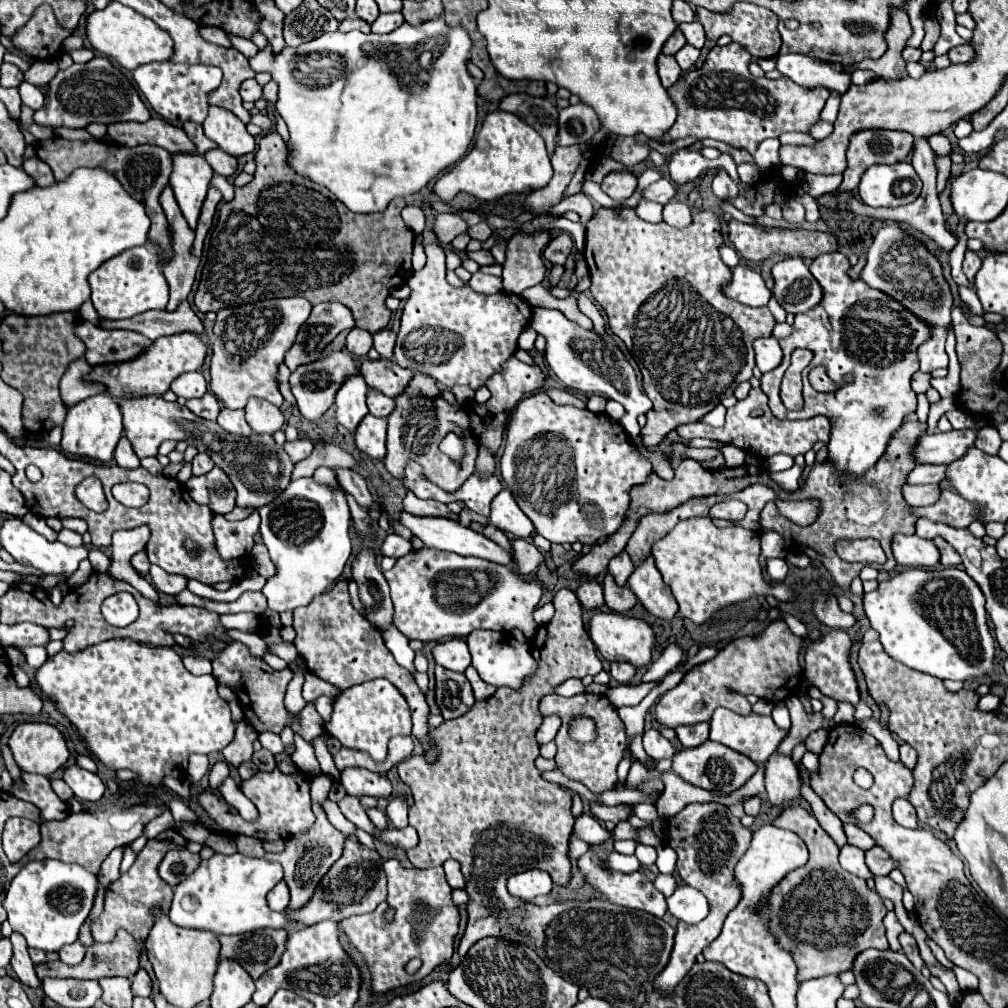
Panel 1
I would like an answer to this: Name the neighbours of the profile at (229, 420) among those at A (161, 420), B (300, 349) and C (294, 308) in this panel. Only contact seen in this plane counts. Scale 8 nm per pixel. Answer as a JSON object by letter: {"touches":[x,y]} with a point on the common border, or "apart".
{"A":{"touches":[230,432]},"B":"apart","C":{"touches":[233,408]}}

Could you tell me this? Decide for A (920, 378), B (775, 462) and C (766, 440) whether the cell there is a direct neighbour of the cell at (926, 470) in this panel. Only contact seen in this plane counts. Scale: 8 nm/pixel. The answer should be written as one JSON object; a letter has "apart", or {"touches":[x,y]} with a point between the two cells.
{"A":"apart","B":"apart","C":"apart"}

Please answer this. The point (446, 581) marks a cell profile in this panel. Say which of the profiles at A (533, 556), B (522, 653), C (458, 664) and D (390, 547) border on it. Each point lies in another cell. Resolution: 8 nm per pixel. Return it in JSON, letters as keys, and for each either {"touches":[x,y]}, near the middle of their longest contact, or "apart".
{"A":{"touches":[523,576]},"B":{"touches":[487,629]},"C":{"touches":[452,638]},"D":{"touches":[404,554]}}

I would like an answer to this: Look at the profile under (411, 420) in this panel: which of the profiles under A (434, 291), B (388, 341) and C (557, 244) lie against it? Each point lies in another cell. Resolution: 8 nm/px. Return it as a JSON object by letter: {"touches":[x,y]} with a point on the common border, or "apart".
{"A":{"touches":[427,373]},"B":"apart","C":"apart"}

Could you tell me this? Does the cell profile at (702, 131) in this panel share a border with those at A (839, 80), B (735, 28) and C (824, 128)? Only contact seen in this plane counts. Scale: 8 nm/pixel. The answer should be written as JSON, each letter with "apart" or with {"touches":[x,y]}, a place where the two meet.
{"A":{"touches":[806,86]},"B":{"touches":[744,48]},"C":{"touches":[812,124]}}

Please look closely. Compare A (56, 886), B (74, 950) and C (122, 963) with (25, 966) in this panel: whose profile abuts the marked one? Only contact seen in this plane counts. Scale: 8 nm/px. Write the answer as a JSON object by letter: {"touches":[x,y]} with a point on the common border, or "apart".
{"A":{"touches":[22,937]},"B":"apart","C":{"touches":[36,972]}}

